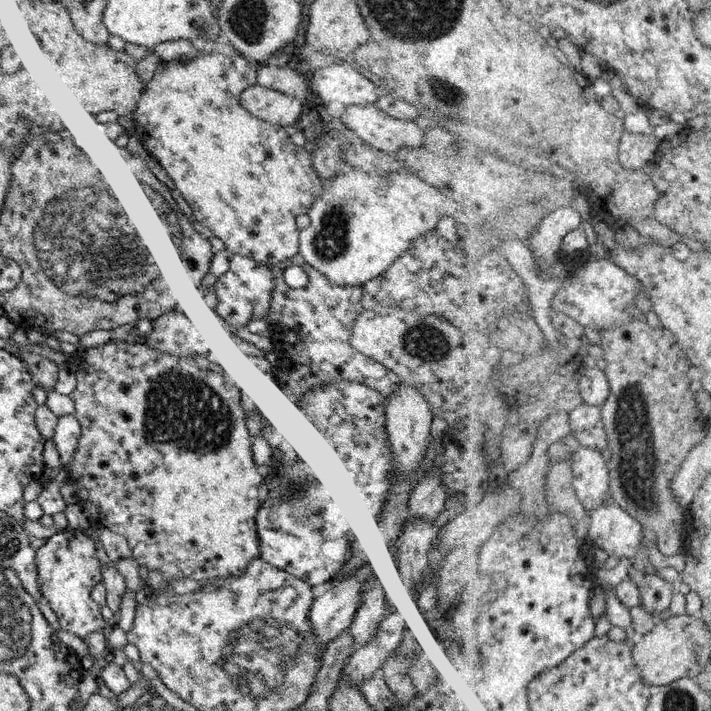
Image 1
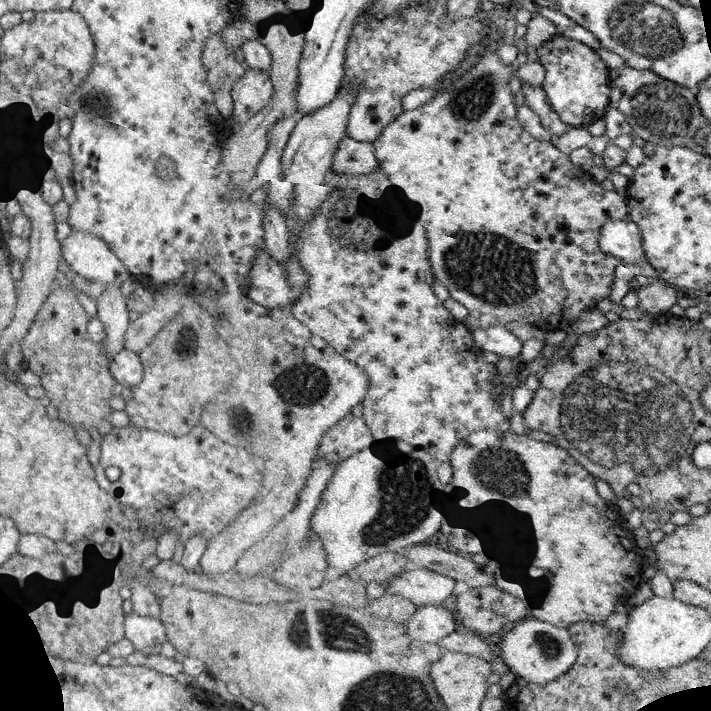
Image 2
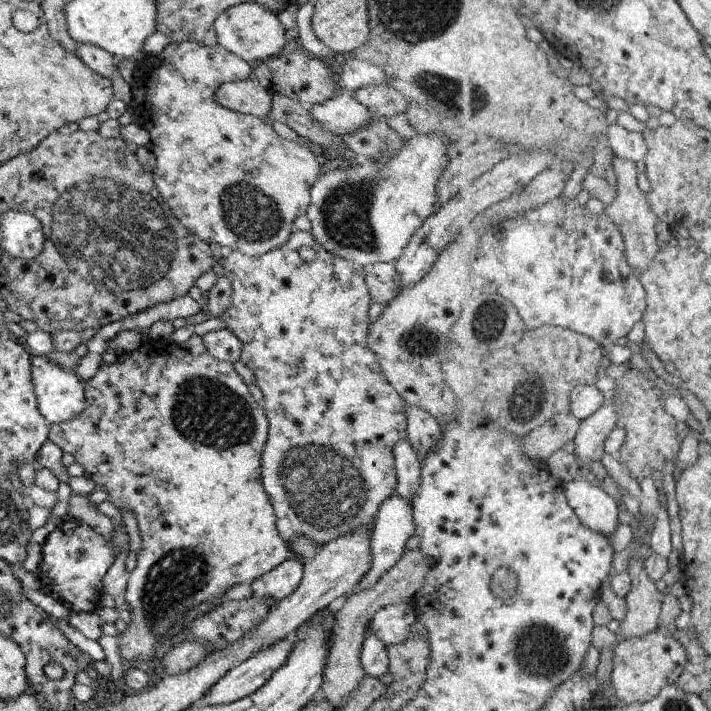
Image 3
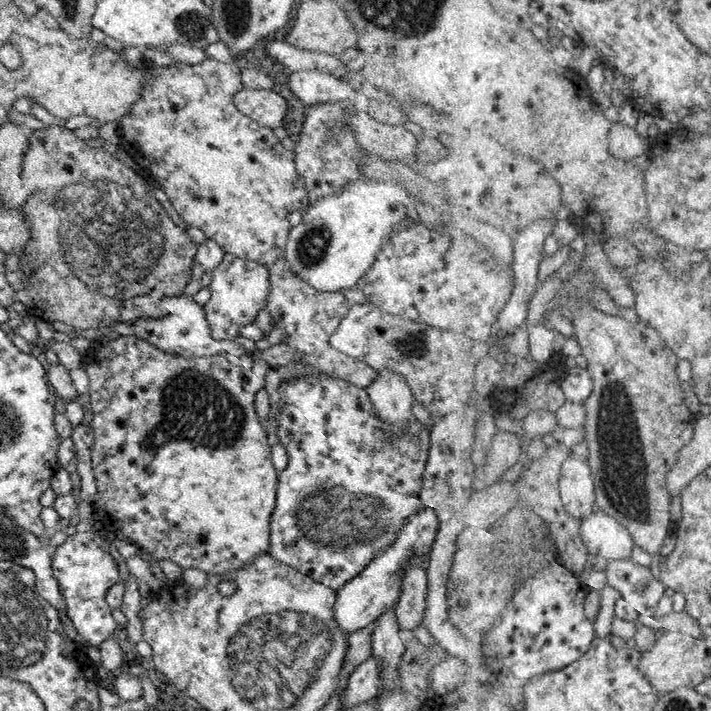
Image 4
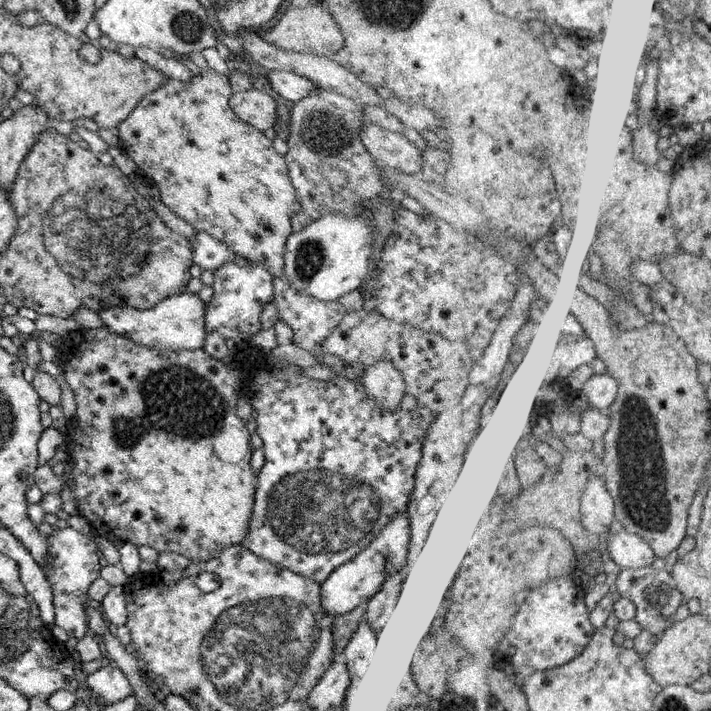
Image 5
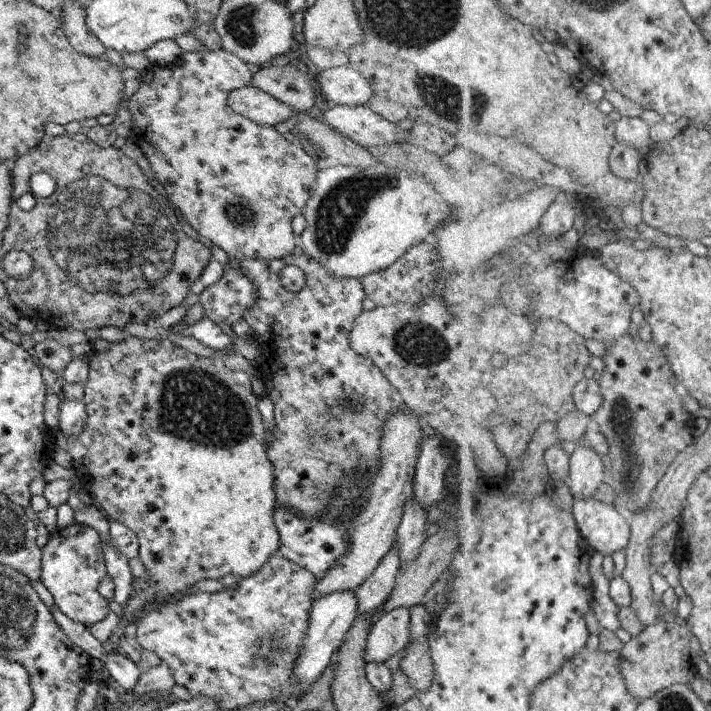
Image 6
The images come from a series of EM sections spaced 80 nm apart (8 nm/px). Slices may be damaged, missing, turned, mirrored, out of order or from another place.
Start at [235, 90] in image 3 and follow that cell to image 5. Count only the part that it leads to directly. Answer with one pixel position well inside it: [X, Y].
[255, 109]

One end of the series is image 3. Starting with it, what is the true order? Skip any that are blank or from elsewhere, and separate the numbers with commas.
3, 2, 6, 1, 4, 5

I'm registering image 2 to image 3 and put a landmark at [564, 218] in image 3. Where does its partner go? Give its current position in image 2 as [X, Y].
[191, 539]

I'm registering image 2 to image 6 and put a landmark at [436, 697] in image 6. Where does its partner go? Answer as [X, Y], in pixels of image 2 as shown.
[192, 40]

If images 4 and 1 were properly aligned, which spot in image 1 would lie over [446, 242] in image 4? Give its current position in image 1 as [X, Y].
[458, 244]

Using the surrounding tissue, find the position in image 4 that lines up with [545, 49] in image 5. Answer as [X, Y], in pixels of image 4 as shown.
[553, 50]

